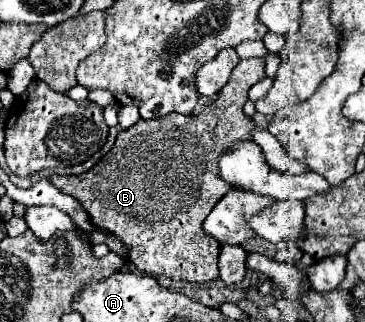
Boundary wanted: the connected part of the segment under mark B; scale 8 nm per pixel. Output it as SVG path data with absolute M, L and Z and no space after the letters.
M264 58L240 60L240 64L232 70L230 82L220 92L220 104L210 104L202 114L166 114L164 118L140 120L132 128L120 130L112 150L88 172L78 176L48 176L48 180L60 192L76 198L98 230L118 236L126 248L130 248L128 258L140 272L190 282L216 280L220 244L216 240L208 240L202 232L202 222L216 202L230 190L222 184L222 180L218 180L218 156L222 156L230 144L250 138L254 122L244 116L242 106L248 100L250 86L264 76Z

